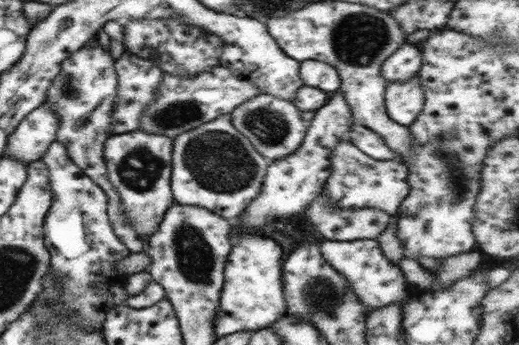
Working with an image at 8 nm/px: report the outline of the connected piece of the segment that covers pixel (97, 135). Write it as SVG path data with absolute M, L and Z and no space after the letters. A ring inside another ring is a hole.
M98 43L95 47L84 45L72 56L66 57L59 65L60 72L48 87L45 103L49 104L59 118L56 142L64 145L68 156L86 173L104 192L108 201L108 216L116 236L132 253L144 252L148 238L137 236L134 227L121 210L121 200L115 186L107 177L107 166L103 150L106 139L114 136L111 127L111 114L117 99L118 77L114 68L114 58Z

